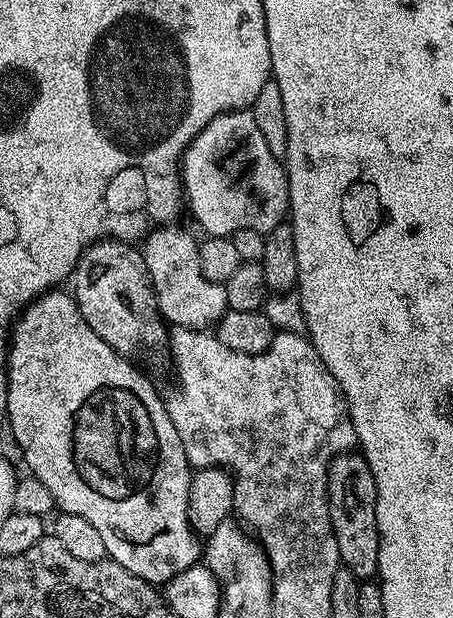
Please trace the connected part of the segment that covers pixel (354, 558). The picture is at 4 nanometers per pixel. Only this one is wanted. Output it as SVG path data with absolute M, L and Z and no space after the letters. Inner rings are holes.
M359 452L339 453L328 464L328 506L334 539L338 539L341 566L357 579L375 578L380 542L376 518L376 484L366 459Z

